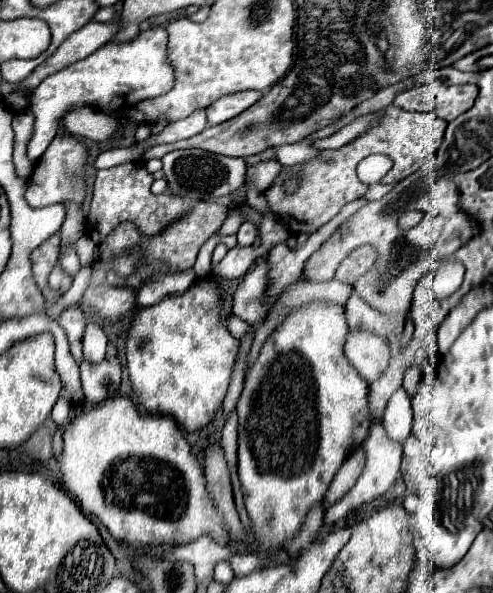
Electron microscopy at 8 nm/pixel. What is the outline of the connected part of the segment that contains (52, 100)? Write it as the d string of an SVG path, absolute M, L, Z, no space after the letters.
M162 28L144 30L130 42L110 42L66 68L58 74L52 74L32 92L30 112L34 114L34 132L28 142L28 158L36 162L44 150L50 146L52 138L60 132L62 116L78 106L94 106L104 114L120 111L129 115L134 104L148 98L158 98L172 90L174 86L174 68L166 56L168 32Z

